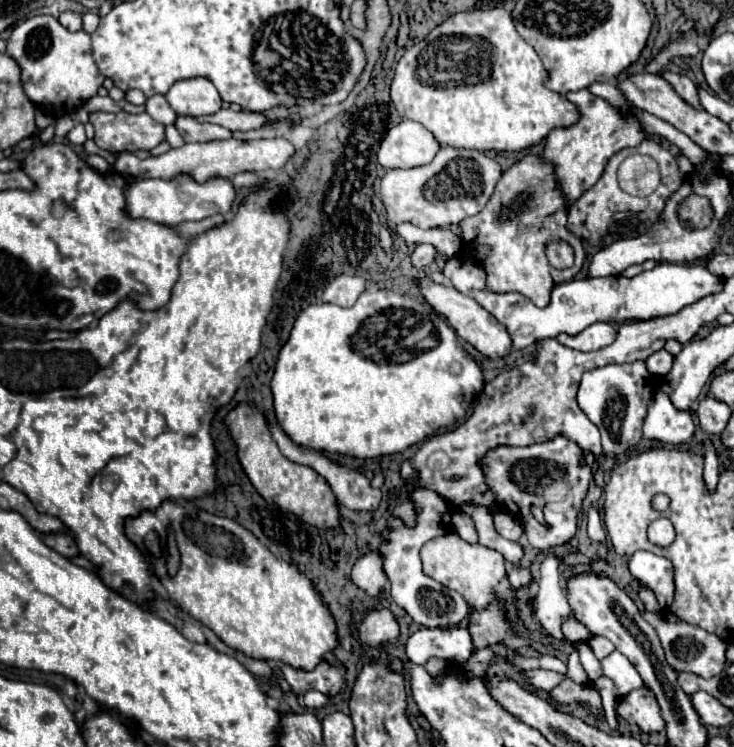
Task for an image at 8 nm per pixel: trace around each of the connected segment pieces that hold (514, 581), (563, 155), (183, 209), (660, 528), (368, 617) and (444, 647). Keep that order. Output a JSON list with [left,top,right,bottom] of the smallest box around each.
[[508,567,532,587],[544,89,646,203],[124,177,236,227],[648,517,674,547],[360,609,398,647],[406,627,472,665]]

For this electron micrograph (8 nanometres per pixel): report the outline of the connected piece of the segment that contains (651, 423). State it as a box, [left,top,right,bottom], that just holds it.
[644,391,694,445]

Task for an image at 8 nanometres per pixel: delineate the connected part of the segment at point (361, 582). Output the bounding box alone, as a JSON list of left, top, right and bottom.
[352,551,386,597]

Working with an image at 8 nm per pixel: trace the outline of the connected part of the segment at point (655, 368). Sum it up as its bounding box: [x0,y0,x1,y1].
[646,349,674,375]

